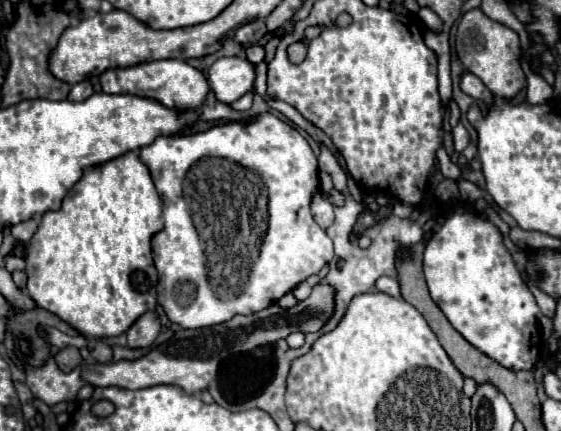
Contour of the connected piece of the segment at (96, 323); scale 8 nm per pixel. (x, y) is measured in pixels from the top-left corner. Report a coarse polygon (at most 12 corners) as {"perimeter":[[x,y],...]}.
{"perimeter":[[133,152],[27,248],[29,298],[91,338],[157,306],[163,212]]}

